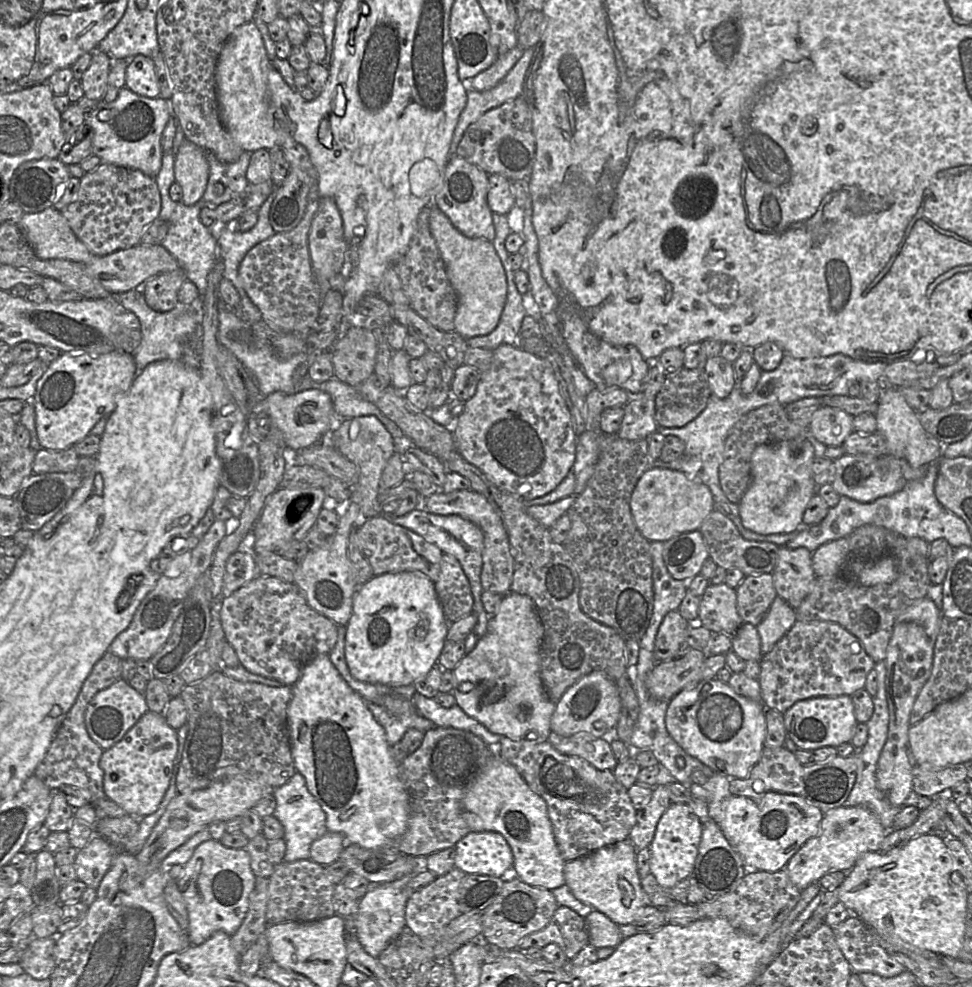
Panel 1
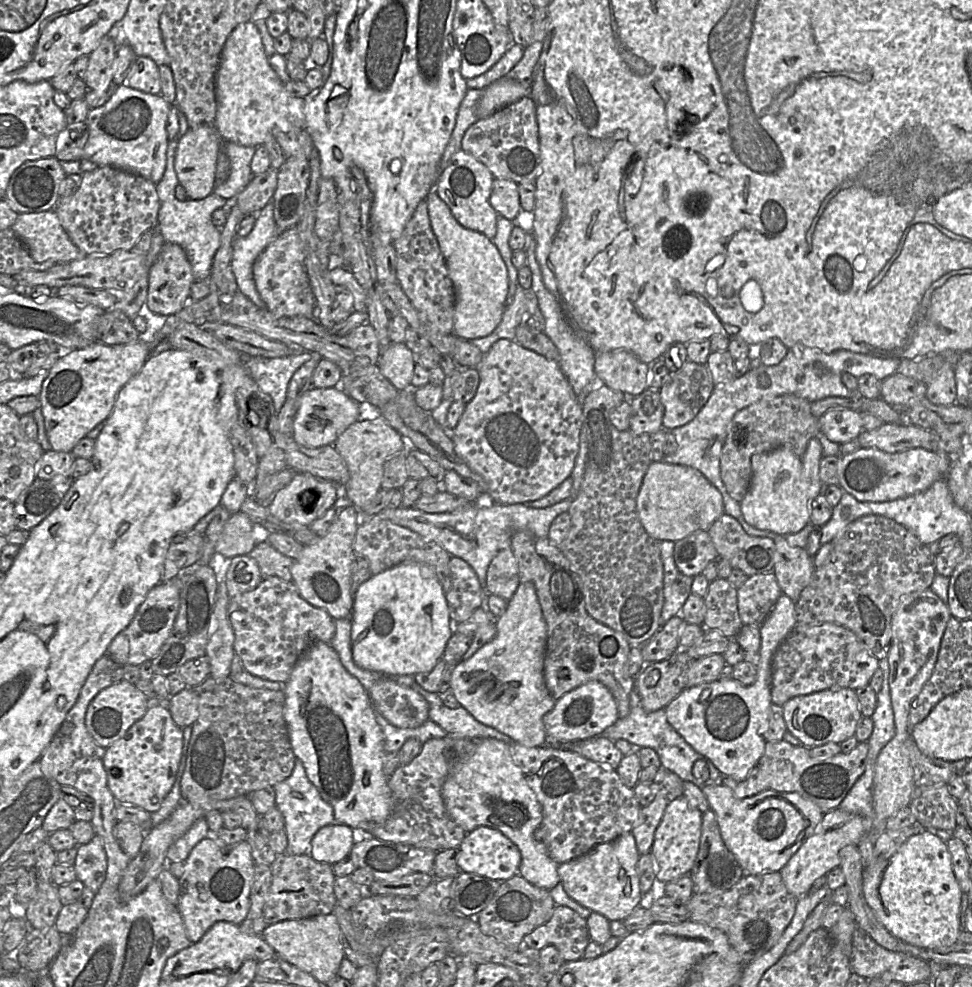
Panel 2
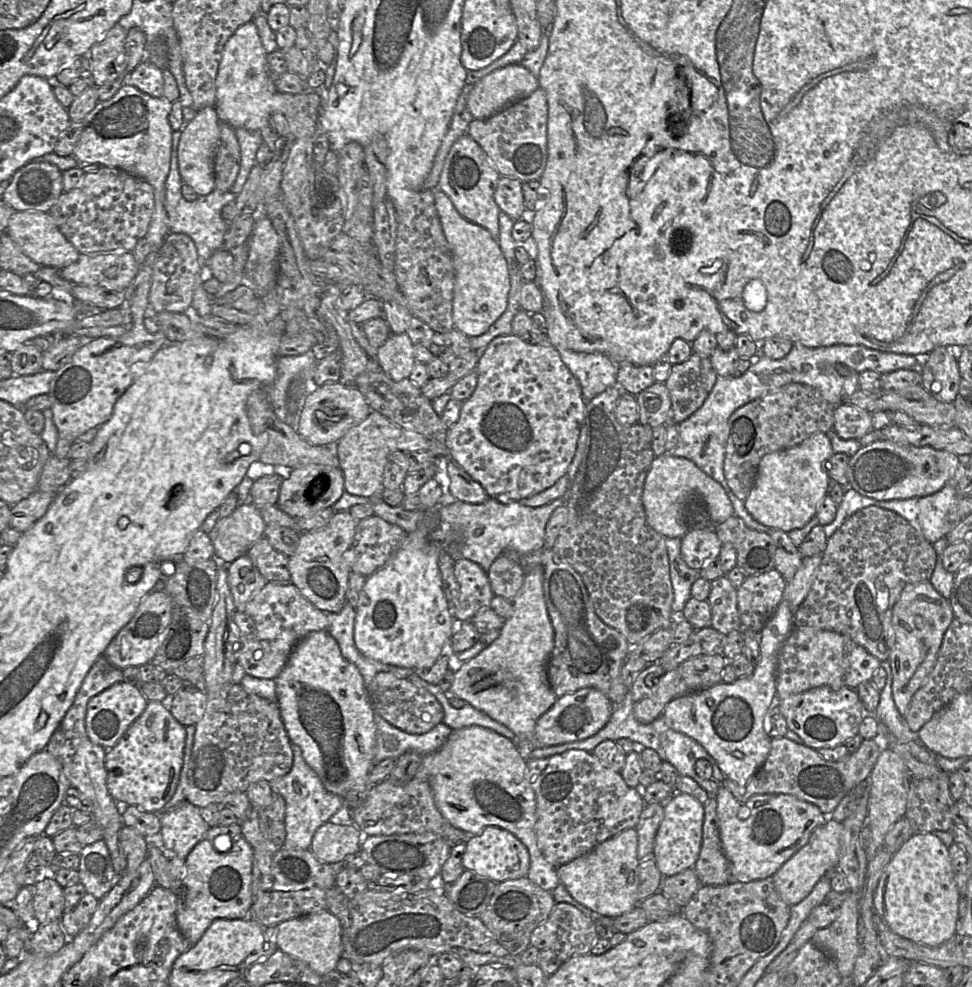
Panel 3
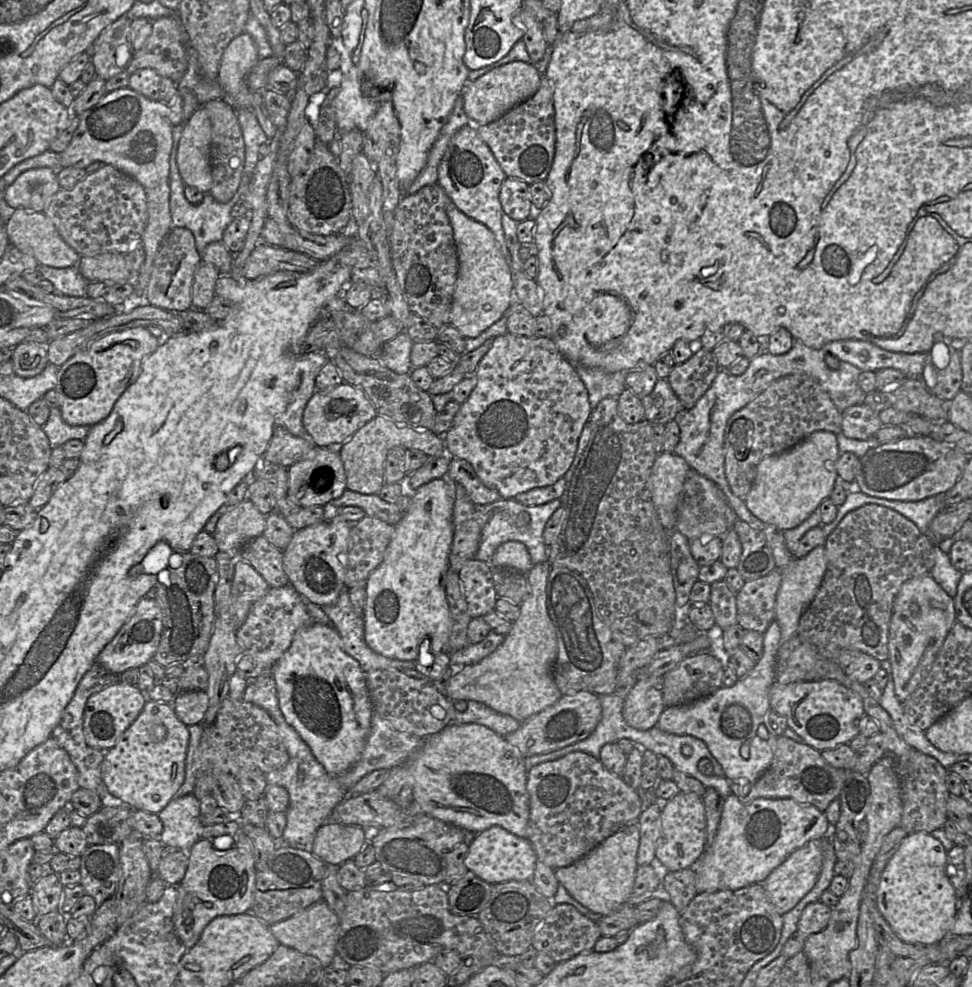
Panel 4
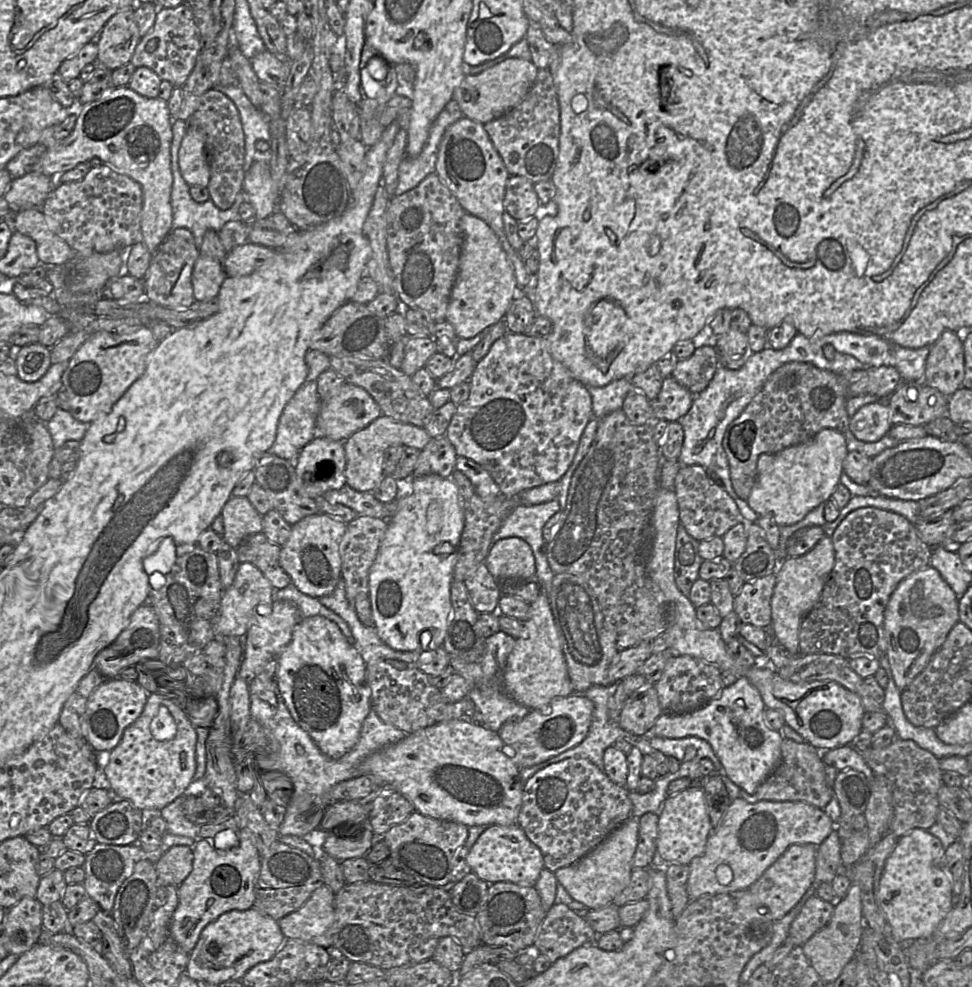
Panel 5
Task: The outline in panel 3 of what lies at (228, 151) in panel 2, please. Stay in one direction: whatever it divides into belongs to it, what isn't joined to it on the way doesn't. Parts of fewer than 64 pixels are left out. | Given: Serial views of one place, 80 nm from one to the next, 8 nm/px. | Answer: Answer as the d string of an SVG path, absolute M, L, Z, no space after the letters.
M237 128L235 133L240 146L241 162L237 178L229 192L238 195L247 181L250 171L256 164L257 150L264 142L261 131Z

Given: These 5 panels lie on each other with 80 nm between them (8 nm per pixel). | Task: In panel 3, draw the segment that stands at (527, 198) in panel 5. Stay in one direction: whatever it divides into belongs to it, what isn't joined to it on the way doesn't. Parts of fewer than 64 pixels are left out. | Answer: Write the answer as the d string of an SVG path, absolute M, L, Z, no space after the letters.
M500 176L494 200L499 209L514 221L521 219L526 208L522 192L522 182L519 179Z

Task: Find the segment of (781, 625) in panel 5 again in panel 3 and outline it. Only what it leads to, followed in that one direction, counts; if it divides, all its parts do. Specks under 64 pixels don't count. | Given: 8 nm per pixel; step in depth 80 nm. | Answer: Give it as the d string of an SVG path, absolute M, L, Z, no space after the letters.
M821 554L803 558L803 562L793 579L786 584L783 599L788 602L794 614L808 595L821 561Z

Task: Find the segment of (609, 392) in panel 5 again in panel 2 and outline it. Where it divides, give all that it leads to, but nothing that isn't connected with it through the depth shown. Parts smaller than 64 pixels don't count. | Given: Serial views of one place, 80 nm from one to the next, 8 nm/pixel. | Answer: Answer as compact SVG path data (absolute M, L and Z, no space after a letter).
M526 233L524 250L527 255L527 266L532 273L531 289L537 296L539 308L545 319L544 333L557 347L560 354L560 368L568 379L573 391L580 399L584 398L590 392L590 387L593 384L596 384L596 381L599 381L594 371L596 352L581 337L576 335L576 333L569 325L566 317L564 316L556 298L546 288L542 280L542 272L540 266L538 264L538 261L536 260L536 242L532 233Z

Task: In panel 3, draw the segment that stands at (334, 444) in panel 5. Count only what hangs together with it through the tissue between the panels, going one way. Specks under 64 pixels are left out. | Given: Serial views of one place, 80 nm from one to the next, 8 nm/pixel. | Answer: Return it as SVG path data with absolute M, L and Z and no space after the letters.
M307 465L289 470L289 477L284 479L281 485L276 505L293 518L310 517L321 510L332 507L344 491L344 475L340 467Z

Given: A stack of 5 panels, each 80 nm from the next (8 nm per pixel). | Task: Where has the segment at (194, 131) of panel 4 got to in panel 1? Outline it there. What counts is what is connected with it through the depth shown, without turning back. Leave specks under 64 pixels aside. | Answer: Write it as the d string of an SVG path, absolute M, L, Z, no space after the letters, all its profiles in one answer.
M184 139L175 155L174 177L182 188L182 204L191 206L200 201L209 177L206 152Z

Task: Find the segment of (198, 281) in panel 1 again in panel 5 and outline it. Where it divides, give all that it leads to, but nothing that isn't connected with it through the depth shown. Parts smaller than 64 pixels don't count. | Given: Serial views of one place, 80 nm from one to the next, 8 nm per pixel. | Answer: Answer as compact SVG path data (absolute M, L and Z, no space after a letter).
M173 119L172 122L172 142L170 146L171 153L171 174L172 174L172 188L171 188L171 206L172 206L172 229L176 228L186 228L188 229L193 237L196 247L199 249L203 236L207 230L219 231L224 224L233 220L240 220L239 218L239 207L244 202L245 195L240 192L236 195L233 205L226 210L221 210L213 203L211 199L203 203L195 202L190 193L190 186L184 181L178 164L178 152L182 142L182 139L186 133L188 126L188 121L183 121L180 119Z

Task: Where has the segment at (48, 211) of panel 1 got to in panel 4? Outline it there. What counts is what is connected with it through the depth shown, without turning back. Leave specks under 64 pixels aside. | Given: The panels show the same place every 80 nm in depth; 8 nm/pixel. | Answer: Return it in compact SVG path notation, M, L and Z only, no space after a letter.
M26 209L11 210L5 220L5 226L10 244L21 252L33 256L40 265L53 268L77 266L80 255L62 239L56 227L44 212Z

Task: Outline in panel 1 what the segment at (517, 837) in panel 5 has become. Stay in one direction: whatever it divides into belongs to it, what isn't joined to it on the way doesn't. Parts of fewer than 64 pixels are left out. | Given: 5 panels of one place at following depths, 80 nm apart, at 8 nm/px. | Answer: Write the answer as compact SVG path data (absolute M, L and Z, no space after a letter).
M470 831L454 848L454 866L466 874L502 877L512 869L512 850L498 832Z

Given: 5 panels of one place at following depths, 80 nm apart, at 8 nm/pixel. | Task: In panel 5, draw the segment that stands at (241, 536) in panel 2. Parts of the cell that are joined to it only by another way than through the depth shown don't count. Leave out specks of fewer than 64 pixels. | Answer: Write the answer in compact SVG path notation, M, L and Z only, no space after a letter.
M246 496L230 497L222 509L221 516L224 526L223 541L233 548L238 548L247 537L263 530L263 516Z

